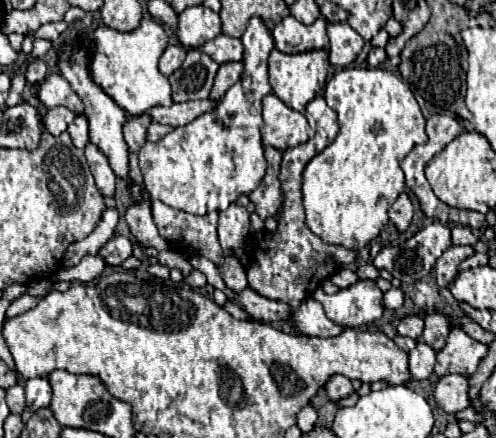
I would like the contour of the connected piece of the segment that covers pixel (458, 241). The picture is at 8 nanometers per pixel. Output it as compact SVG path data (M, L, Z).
M456 225L452 227L452 245L474 245L478 239L472 235L468 227Z

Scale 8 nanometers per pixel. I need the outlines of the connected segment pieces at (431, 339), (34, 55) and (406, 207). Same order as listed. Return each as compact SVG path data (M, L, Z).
M428 313L424 317L424 323L426 323L426 327L424 327L424 333L420 335L418 341L430 345L436 353L442 351L442 347L446 343L446 337L448 337L448 331L452 327L450 319L442 313Z
M36 39L36 41L34 41L34 49L32 49L28 61L30 61L30 59L42 59L42 57L48 53L50 47L52 47L50 41L46 41L46 39Z
M402 193L390 207L390 221L398 227L398 231L406 231L410 221L412 221L412 213L414 213L414 207L412 207L412 199L408 197L408 193Z

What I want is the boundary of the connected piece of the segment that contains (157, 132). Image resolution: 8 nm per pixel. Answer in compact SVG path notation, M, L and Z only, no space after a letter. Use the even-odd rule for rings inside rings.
M150 123L150 127L148 127L148 141L158 141L158 139L162 139L164 135L168 135L172 131L172 127L168 127L168 125L162 125L162 123Z

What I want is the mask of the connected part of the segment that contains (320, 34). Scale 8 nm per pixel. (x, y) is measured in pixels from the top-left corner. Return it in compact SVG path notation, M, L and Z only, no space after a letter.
M292 15L284 17L272 31L276 49L282 53L306 53L314 49L328 51L328 21L318 17L312 25L296 21Z

